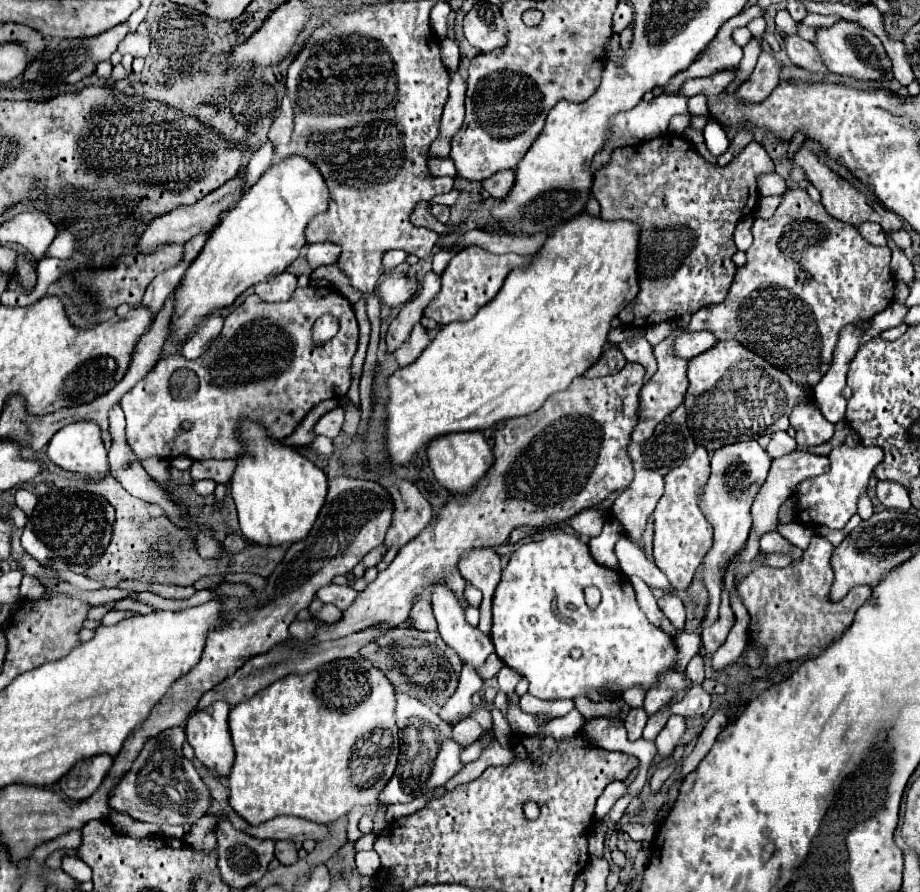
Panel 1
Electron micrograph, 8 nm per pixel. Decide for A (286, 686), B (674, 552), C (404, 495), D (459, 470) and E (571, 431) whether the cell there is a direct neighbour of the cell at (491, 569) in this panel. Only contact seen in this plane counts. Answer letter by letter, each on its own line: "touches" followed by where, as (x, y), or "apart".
A: apart
B: apart
C: apart
D: apart
E: touches (470, 552)

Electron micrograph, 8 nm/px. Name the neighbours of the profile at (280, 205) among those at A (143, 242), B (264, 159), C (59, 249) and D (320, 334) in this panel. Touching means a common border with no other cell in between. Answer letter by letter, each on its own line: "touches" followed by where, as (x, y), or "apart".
A: touches (227, 210)
B: touches (257, 181)
C: apart
D: apart

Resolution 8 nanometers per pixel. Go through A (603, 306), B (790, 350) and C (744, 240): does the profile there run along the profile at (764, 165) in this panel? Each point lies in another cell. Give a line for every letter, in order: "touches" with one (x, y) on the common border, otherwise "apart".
A: touches (636, 256)
B: touches (725, 297)
C: touches (734, 230)

